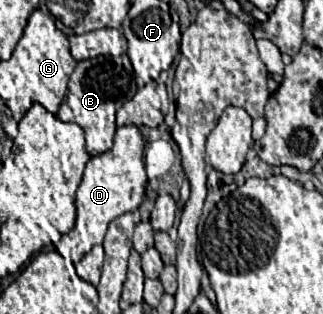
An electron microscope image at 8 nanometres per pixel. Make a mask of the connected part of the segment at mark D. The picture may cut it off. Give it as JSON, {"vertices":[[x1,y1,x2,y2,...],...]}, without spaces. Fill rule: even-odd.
{"vertices":[[121,126,115,132,115,142,111,150,89,158,83,180,77,188,77,222,71,232,61,236,63,256,69,256,73,262,79,262,95,244,103,242,107,226,111,220,135,212,145,196,147,174,143,164,145,142,137,126]]}

